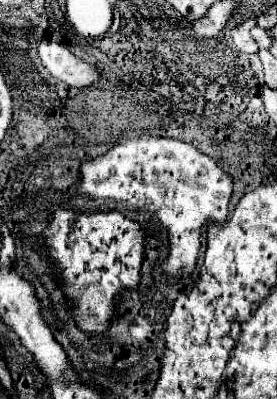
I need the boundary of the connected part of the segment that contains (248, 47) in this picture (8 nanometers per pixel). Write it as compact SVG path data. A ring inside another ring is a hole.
M257 18L246 19L231 30L231 38L235 47L242 53L253 54L258 52L258 46L250 35L250 30L257 24Z

